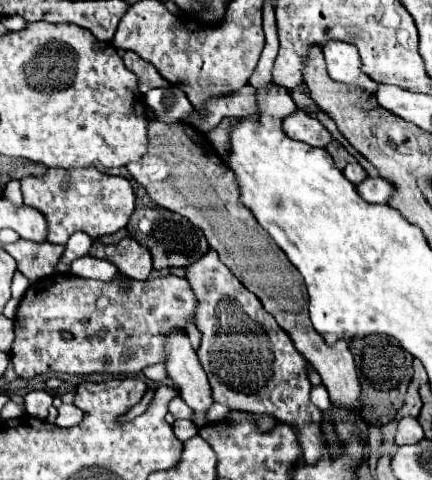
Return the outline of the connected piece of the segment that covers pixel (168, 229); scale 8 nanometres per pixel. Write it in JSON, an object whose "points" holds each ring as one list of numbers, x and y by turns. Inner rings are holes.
{"points":[[136,185,136,195,138,195,138,207,136,211,132,213,130,221,128,221,128,231,130,231,130,237,134,237,138,243,142,243,144,247,148,247,148,251,152,253,152,261,154,261,154,269,164,269,164,267,188,267,190,263,198,261,208,249,208,241,204,237,204,233,194,227,190,221,186,221,184,217,168,211,168,209,162,209,158,205,154,205,148,195,138,189],[142,217,148,217,152,219,152,231,146,235,138,229,138,221]]}

